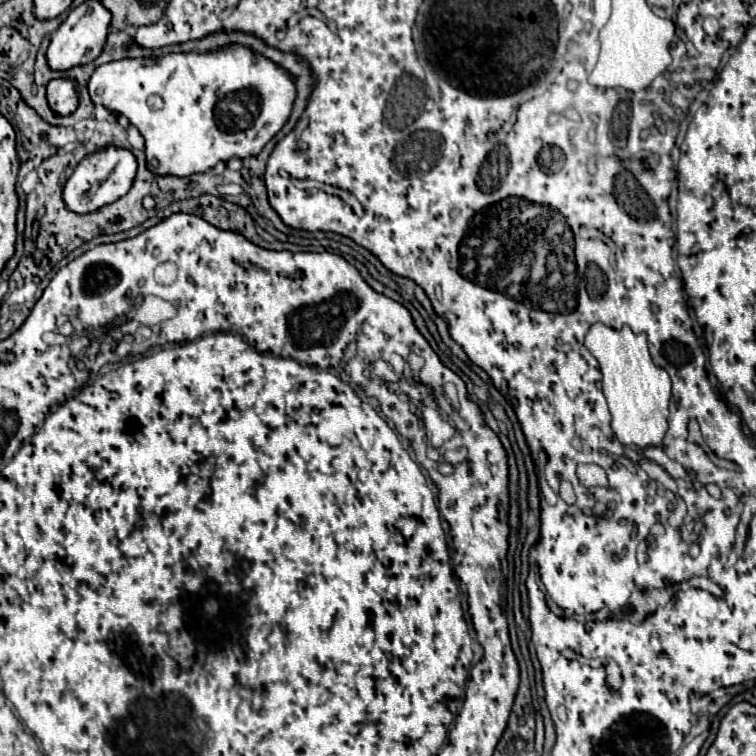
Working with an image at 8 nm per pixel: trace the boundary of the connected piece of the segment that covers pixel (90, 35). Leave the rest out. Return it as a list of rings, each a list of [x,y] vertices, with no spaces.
[[[84,2],[78,8],[74,8],[68,18],[60,24],[60,28],[52,34],[50,46],[48,46],[48,66],[52,70],[64,72],[70,70],[74,66],[84,66],[88,62],[94,62],[106,42],[108,36],[108,26],[110,26],[110,14],[108,10],[104,10],[104,6],[100,6],[100,2]]]

